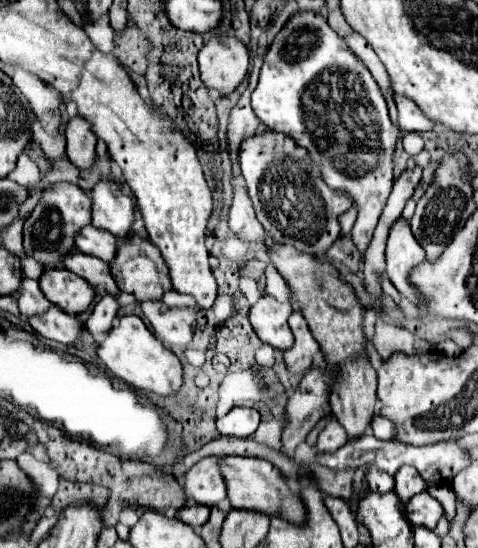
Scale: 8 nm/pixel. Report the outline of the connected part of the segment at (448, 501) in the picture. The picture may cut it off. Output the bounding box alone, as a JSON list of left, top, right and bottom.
[426,484,456,520]

